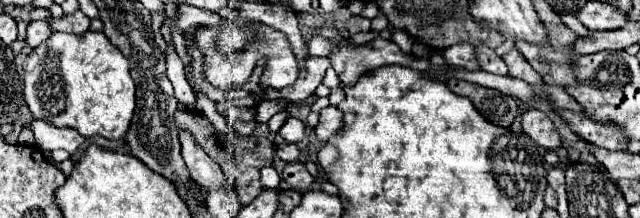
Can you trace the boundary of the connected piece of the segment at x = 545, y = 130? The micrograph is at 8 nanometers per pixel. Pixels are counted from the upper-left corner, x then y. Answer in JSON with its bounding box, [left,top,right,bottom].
[521,110,561,150]

